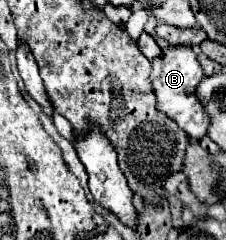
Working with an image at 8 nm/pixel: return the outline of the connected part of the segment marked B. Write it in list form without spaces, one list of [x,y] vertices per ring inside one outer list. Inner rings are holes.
[[[187,45],[167,47],[167,49],[163,49],[161,57],[151,59],[151,65],[153,67],[151,67],[149,81],[153,83],[153,91],[155,91],[155,99],[157,99],[155,101],[157,111],[161,111],[169,119],[173,119],[193,139],[201,139],[203,135],[207,135],[209,117],[195,95],[195,87],[199,85],[199,81],[203,77],[203,69],[197,61],[193,47],[187,47]]]

